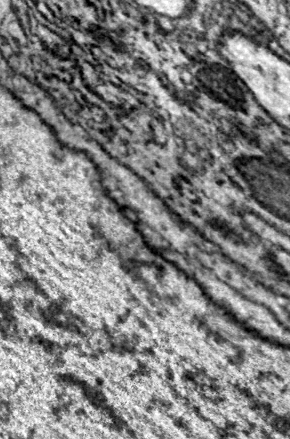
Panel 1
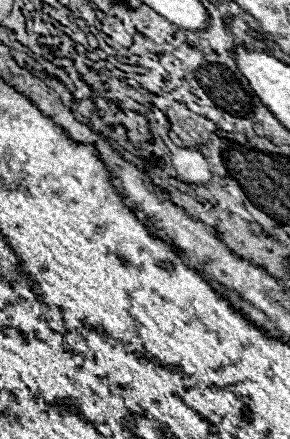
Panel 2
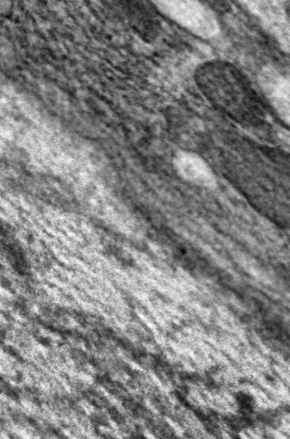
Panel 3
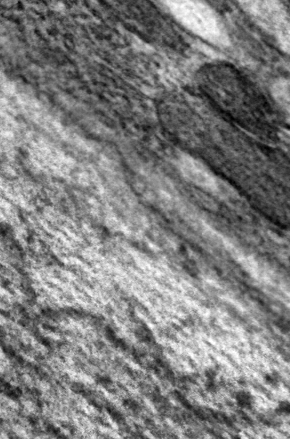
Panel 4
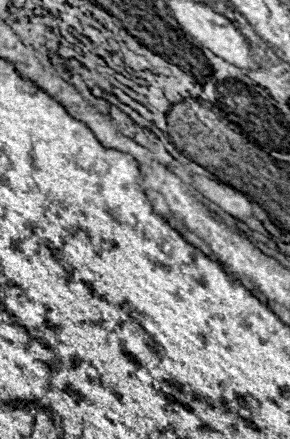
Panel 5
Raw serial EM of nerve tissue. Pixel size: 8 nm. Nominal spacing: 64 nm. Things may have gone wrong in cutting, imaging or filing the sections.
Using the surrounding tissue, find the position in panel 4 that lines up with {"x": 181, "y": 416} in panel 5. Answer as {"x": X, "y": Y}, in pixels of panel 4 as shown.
{"x": 169, "y": 403}

